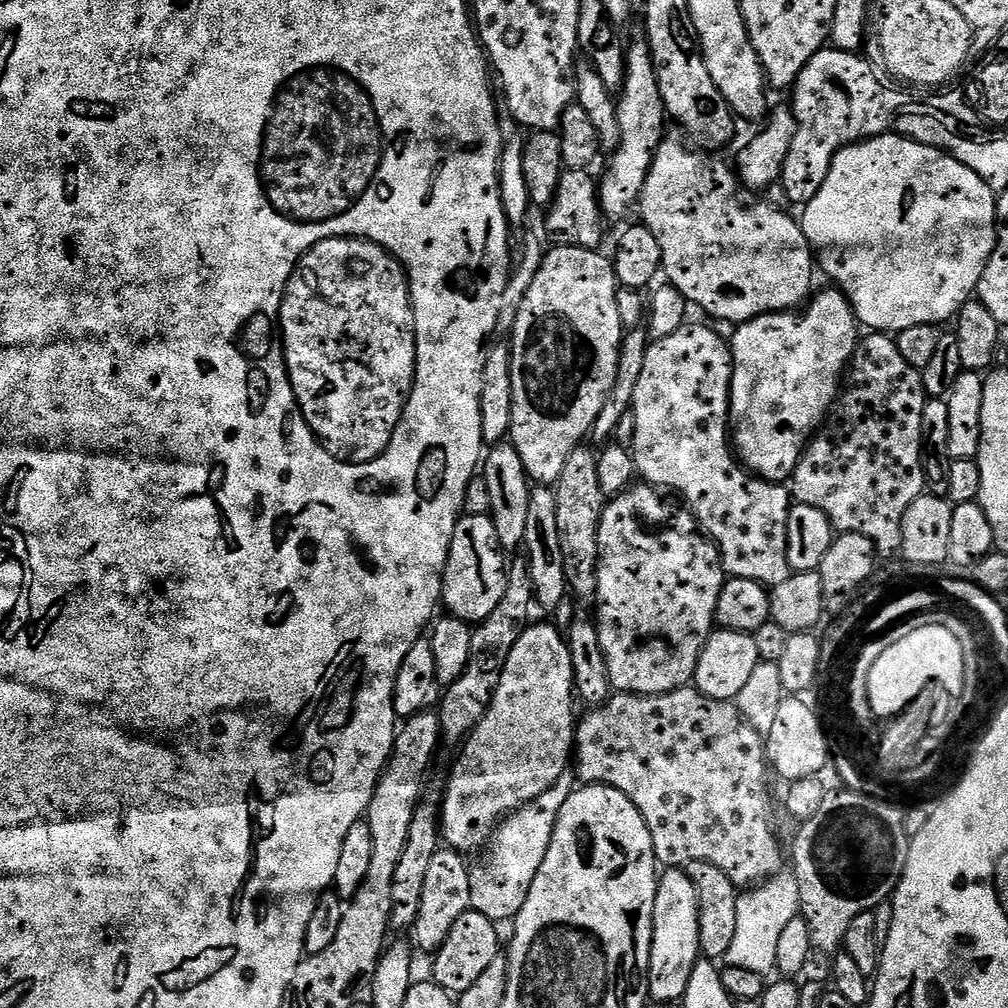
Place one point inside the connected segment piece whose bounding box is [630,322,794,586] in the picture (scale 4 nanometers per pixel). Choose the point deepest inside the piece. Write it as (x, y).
(681, 427)

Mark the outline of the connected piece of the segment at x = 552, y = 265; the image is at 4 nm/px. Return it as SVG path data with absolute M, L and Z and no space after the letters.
M549 247L534 282L530 282L530 290L526 290L526 298L522 298L510 337L514 386L510 443L518 450L529 481L540 486L556 485L566 458L582 444L583 436L591 433L618 378L620 344L626 329L618 314L616 270L613 261L602 253L590 248Z

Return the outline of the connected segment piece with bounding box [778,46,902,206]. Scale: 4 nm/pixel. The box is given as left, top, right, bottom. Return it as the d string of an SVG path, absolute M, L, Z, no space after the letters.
M833 46L821 48L810 62L798 74L796 83L790 89L792 101L790 107L796 119L794 142L790 142L790 154L786 154L784 169L780 172L779 187L784 187L784 196L792 204L803 206L822 190L822 182L826 182L826 174L830 174L830 166L837 152L849 144L858 144L871 136L883 136L895 125L898 113L901 111L900 96L892 88L887 88L876 77L872 64L863 60L855 51L840 51Z

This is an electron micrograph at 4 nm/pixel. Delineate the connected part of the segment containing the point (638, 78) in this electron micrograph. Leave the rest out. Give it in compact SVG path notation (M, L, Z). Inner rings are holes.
M640 38L627 45L624 58L624 87L618 93L616 110L620 144L616 151L611 153L609 160L612 161L608 164L608 173L604 177L601 175L598 180L600 206L605 217L620 216L631 204L633 207L639 201L648 172L652 169L656 150L665 139L666 113L658 90L656 71L652 65L647 39Z

